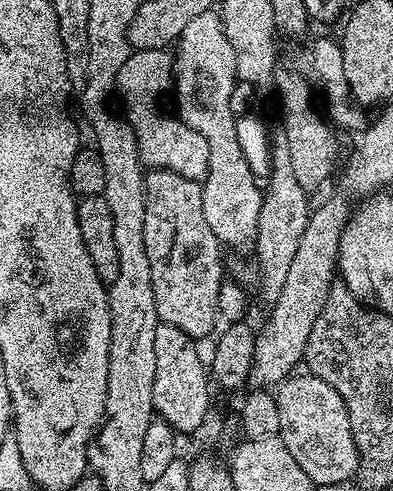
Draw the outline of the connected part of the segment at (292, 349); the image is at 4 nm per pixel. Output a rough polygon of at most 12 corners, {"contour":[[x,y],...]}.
{"contour":[[352,203],[310,211],[275,308],[255,335],[252,387],[303,362],[337,282]]}

